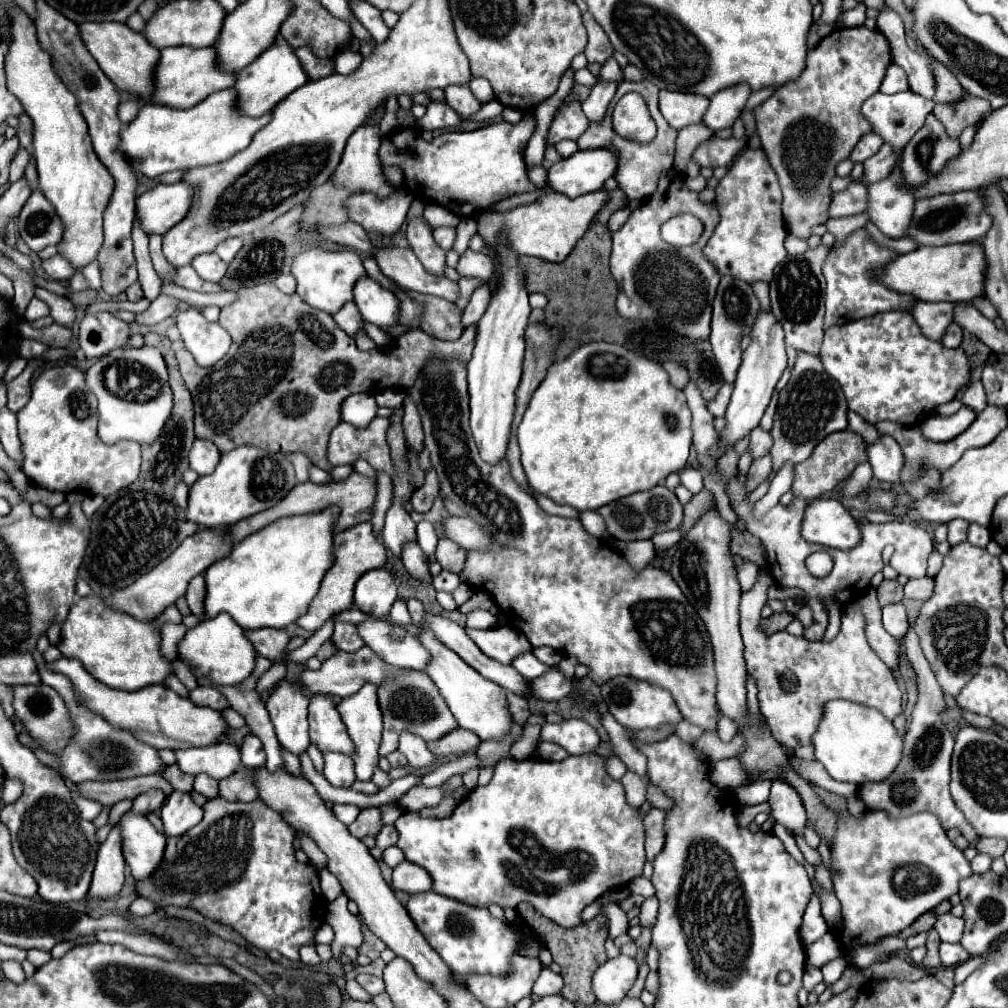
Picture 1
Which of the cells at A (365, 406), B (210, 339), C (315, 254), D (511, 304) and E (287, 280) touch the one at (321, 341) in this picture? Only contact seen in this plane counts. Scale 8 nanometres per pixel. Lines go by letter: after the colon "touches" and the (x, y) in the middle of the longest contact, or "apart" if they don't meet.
A: touches (341, 406)
B: touches (221, 358)
C: touches (312, 306)
D: touches (474, 345)
E: touches (281, 290)

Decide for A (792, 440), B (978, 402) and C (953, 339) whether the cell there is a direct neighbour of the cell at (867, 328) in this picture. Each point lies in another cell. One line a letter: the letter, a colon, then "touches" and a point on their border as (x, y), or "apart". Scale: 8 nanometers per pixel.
A: touches (835, 379)
B: touches (965, 388)
C: touches (949, 348)

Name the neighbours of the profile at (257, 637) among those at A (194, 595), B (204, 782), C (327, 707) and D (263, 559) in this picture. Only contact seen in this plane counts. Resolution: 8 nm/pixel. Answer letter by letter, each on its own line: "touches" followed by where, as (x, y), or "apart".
A: apart
B: apart
C: apart
D: touches (263, 628)

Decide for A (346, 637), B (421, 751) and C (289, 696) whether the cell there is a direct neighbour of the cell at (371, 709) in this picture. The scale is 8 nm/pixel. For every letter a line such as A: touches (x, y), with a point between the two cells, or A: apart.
A: apart
B: apart
C: apart

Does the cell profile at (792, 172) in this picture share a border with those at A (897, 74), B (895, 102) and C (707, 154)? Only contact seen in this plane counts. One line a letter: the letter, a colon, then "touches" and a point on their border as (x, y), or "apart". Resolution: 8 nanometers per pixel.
A: touches (884, 76)
B: touches (863, 114)
C: apart

